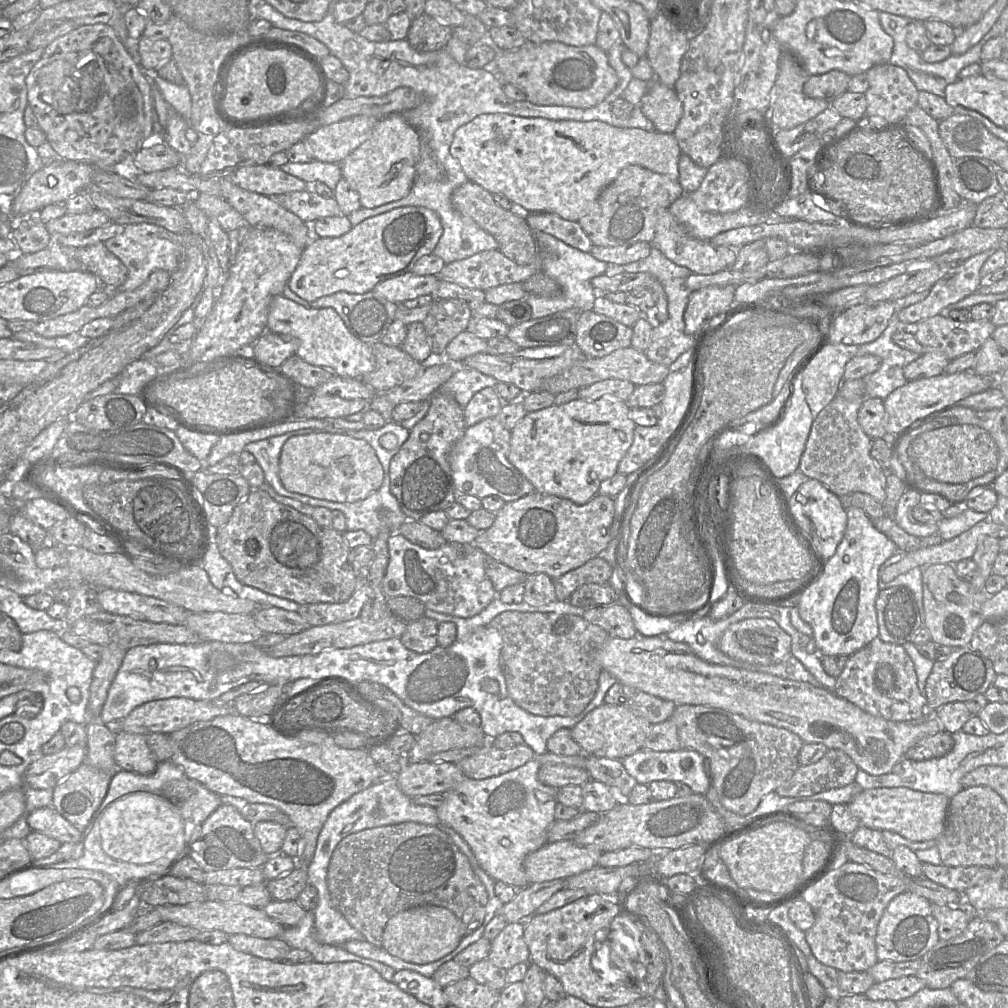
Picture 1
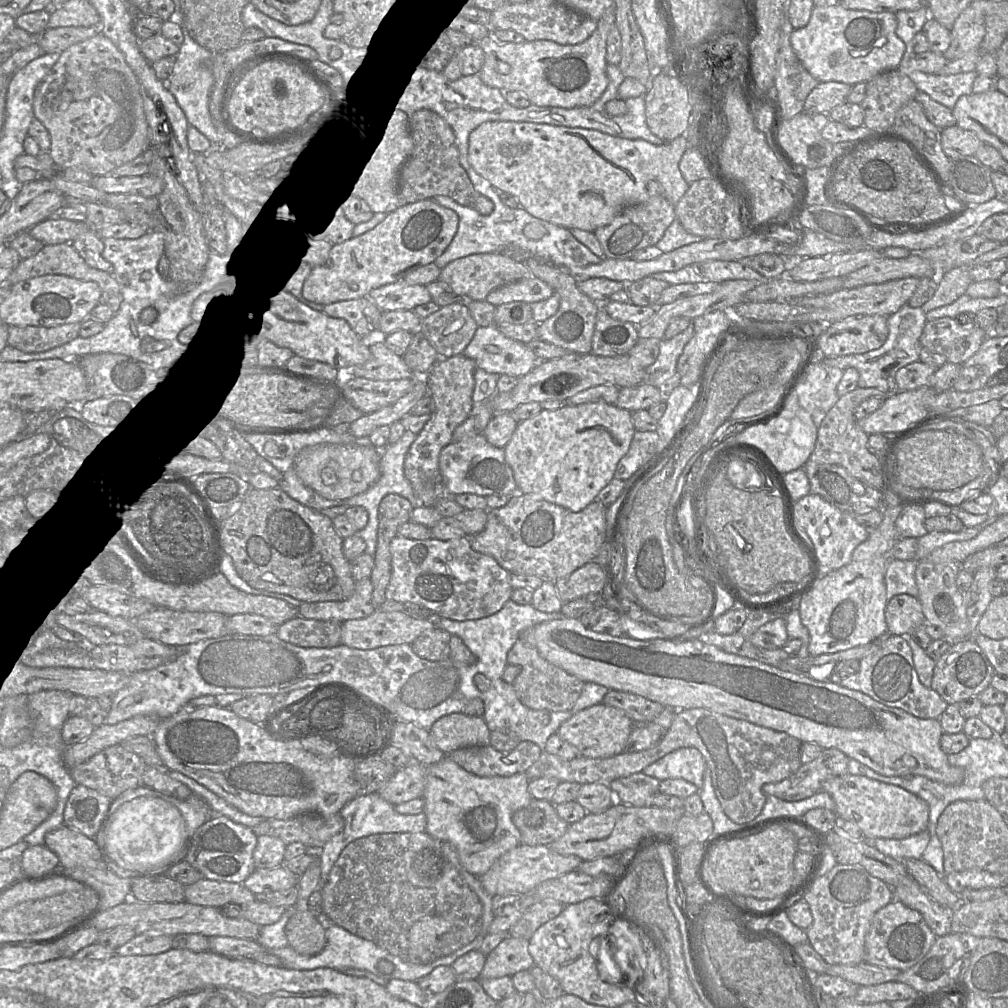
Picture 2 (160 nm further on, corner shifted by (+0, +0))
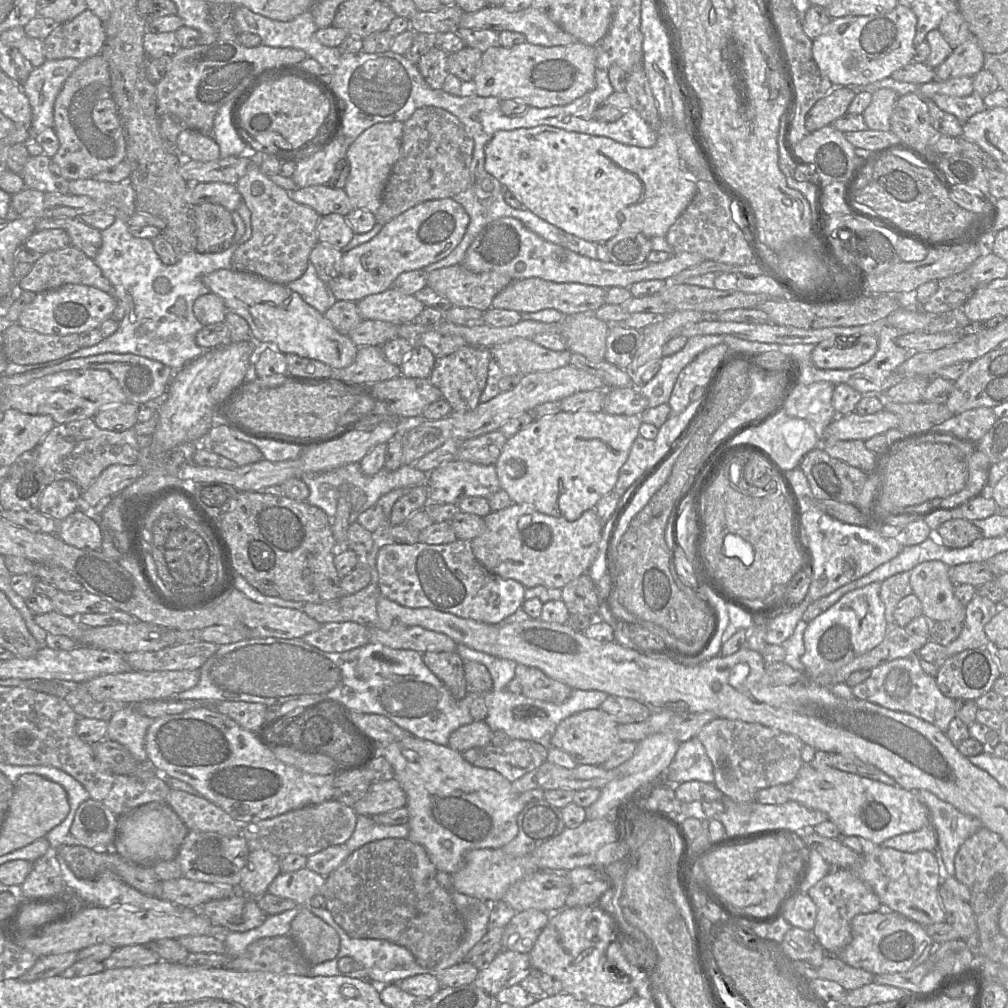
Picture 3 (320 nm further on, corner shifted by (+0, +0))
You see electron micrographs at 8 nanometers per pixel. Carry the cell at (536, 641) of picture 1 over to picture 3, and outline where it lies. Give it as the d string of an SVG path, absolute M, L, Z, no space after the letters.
M518 664L515 677L520 681L522 694L532 699L560 704L567 700L573 688L547 676L538 668Z

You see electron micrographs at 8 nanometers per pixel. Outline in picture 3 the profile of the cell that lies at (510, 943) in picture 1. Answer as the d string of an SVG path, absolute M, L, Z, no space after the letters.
M502 950L486 969L479 971L473 984L494 997L501 990L519 984L531 969L529 954Z

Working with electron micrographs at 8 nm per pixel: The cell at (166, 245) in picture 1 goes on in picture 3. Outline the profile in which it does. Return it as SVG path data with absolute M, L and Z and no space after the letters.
M245 202L239 204L237 212L245 223L245 233L238 243L233 243L220 253L190 251L179 257L174 265L166 265L161 261L151 239L131 235L127 216L116 217L113 224L101 231L102 245L93 261L114 287L116 300L125 303L125 314L117 331L94 346L80 348L56 360L28 365L8 362L3 375L13 376L103 353L135 354L161 362L176 371L202 355L204 349L197 345L195 337L204 325L195 317L193 304L199 296L210 292L202 282L202 277L219 269L233 269L232 255L238 246L251 238L251 212Z

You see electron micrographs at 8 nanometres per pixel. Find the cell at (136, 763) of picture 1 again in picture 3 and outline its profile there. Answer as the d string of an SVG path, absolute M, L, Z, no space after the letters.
M171 789L167 804L175 811L189 830L214 832L224 836L238 836L242 825L222 808L198 794Z

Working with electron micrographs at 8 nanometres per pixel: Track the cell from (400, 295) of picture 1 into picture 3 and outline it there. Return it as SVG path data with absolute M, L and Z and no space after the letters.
M392 287L357 302L357 310L362 320L380 320L396 325L414 322L424 308L424 304L414 295Z

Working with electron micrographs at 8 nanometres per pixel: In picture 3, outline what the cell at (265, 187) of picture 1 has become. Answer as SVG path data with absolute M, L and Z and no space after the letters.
M313 185L287 191L295 202L314 209L320 216L337 213L349 214L355 207L344 189L331 188L325 185Z

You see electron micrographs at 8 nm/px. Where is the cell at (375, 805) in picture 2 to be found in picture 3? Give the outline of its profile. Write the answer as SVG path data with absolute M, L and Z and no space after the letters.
M358 815L356 827L345 845L350 851L376 840L385 838L407 838L409 835L408 823L402 825L383 825L376 823L373 816Z

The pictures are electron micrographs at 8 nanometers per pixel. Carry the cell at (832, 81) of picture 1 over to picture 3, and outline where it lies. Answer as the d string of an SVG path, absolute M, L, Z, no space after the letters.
M834 87L809 110L805 118L806 129L814 132L831 125L833 121L847 113L855 95L848 87Z

